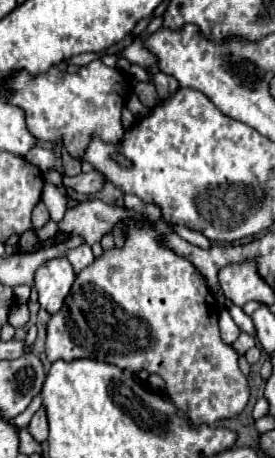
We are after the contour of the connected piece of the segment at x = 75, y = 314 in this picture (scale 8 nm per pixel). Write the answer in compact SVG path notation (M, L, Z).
M140 213L138 219L130 219L124 245L104 251L102 257L96 257L92 265L82 269L62 309L50 317L46 327L46 355L48 361L90 357L134 373L146 365L148 373L164 377L172 403L182 409L194 425L212 425L220 419L238 417L246 407L250 387L238 367L238 351L220 337L218 305L206 279L188 259L162 243L170 235L168 231L174 233L172 225L164 219L152 221L144 213Z

